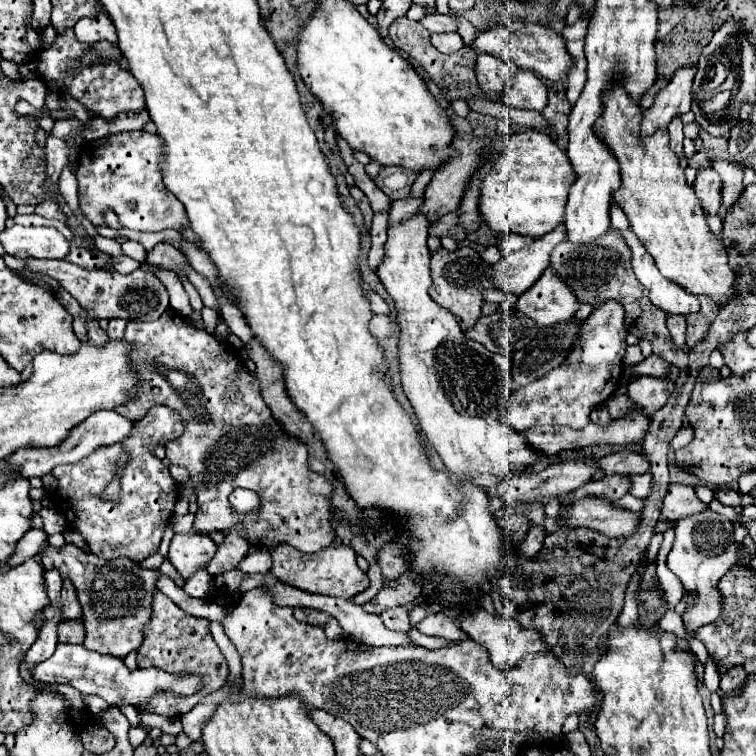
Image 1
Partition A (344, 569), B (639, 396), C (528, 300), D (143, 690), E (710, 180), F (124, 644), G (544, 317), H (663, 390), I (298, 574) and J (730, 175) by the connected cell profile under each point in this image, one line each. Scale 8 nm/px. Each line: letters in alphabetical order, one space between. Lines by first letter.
A I
B H
C G
D
E
F
J

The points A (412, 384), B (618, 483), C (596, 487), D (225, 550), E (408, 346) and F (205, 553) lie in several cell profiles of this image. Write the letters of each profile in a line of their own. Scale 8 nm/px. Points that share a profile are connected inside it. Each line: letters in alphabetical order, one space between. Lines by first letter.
A E
B C
D
F

